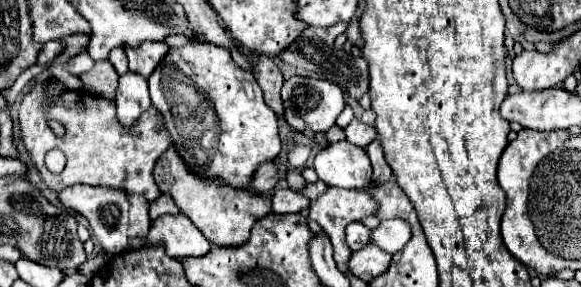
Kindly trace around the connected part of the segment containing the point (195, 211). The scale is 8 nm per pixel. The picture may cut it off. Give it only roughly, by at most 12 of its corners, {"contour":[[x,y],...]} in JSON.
{"contour":[[173,145],[175,183],[155,183],[213,245],[245,243],[269,195],[193,175]]}

